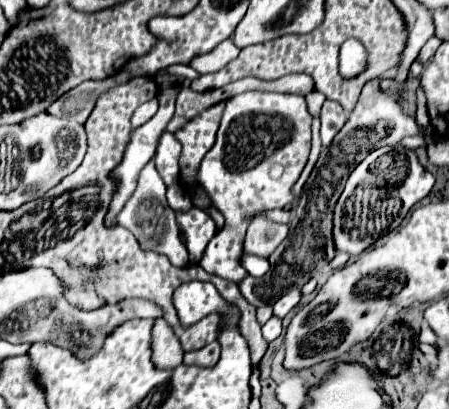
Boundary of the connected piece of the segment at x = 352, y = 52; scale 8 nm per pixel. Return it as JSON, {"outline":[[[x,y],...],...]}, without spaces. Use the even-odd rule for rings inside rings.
{"outline":[[[355,38],[345,40],[341,44],[341,52],[339,52],[339,74],[348,79],[357,76],[365,68],[367,68],[365,46]]]}

